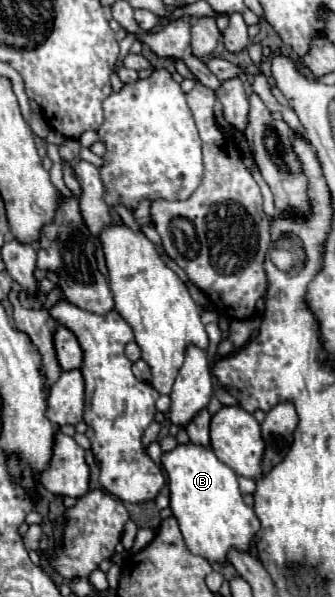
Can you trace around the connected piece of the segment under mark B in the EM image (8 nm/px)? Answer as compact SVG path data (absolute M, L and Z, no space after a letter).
M197 444L177 446L175 450L165 452L161 462L169 474L171 510L179 522L187 548L193 554L219 564L227 564L229 550L247 552L259 530L259 520L253 508L243 502L237 474L219 462L213 450Z

